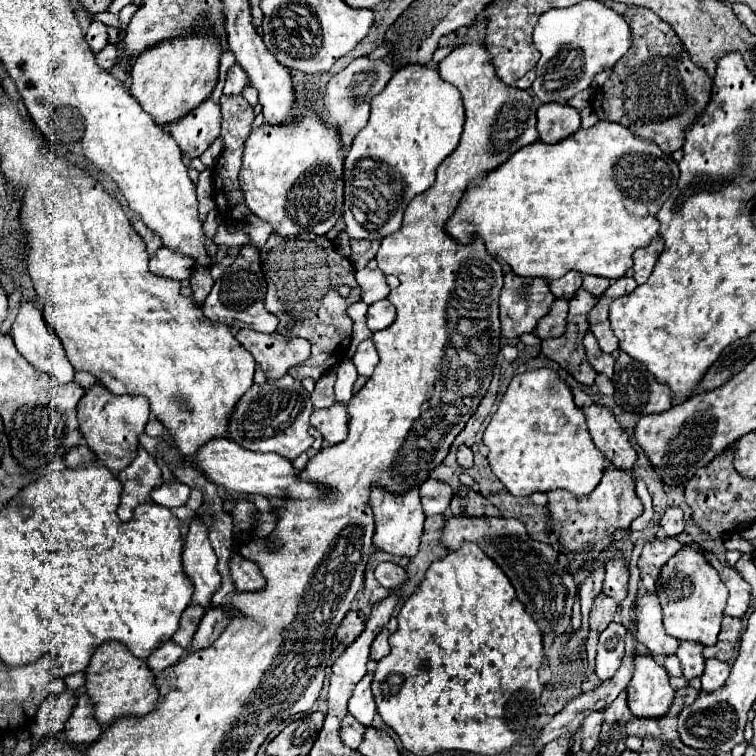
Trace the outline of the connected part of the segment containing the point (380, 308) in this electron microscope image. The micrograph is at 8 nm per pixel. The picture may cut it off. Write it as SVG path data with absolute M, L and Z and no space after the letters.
M380 299L368 307L366 325L370 331L380 331L380 329L392 325L394 319L396 319L396 309L392 307L392 303L388 299Z

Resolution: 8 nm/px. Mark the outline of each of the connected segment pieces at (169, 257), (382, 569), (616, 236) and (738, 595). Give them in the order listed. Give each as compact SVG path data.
M162 247L160 251L156 251L156 255L150 257L150 273L182 281L190 277L192 261L184 259L184 255L176 255L176 251Z
M380 563L376 569L374 569L374 577L378 579L378 583L390 591L394 589L400 589L406 581L406 571L400 567L400 565L394 565L394 563Z
M598 121L590 129L578 129L574 135L570 135L554 145L536 141L536 143L530 143L528 147L522 147L520 151L516 151L516 155L512 155L512 159L508 159L508 163L504 163L504 167L500 167L500 171L492 171L492 175L488 175L488 179L484 179L484 183L480 183L480 187L472 187L472 191L468 191L468 195L464 197L464 203L460 203L460 211L456 211L456 215L452 217L452 223L448 223L446 231L452 231L452 235L456 235L456 239L470 239L472 233L482 235L488 251L496 259L504 259L510 265L510 269L522 277L544 277L550 281L550 279L558 279L564 273L574 269L584 275L590 273L590 275L600 275L600 277L608 277L608 279L618 279L632 267L632 253L638 247L646 247L652 239L656 239L660 235L660 221L656 219L656 213L660 211L664 201L670 197L670 193L676 189L676 183L678 183L676 161L670 155L662 153L654 141L634 135L634 131L630 131L622 123Z
M702 551L706 561L718 571L722 583L728 587L730 591L730 597L728 597L728 605L726 605L726 611L724 615L730 615L730 617L738 617L742 619L748 611L748 603L750 603L750 585L742 579L742 575L734 569L734 567L728 567L724 563L720 563L716 559L714 553L708 553L708 551Z

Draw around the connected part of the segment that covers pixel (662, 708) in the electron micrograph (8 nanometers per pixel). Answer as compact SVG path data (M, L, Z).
M636 655L634 675L628 683L628 707L632 715L646 719L664 717L674 699L674 689L670 687L670 677L666 669L654 657Z

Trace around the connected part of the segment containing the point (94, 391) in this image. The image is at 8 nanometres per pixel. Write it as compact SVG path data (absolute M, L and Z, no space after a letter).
M100 383L88 389L84 401L80 401L78 405L80 433L86 439L86 445L114 475L118 475L124 467L128 467L128 463L132 463L132 459L136 457L138 437L144 433L148 415L150 415L148 399L144 399L142 395L112 395Z

